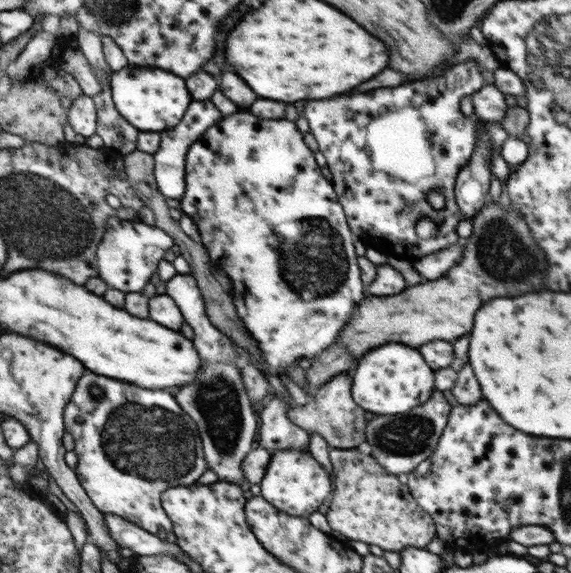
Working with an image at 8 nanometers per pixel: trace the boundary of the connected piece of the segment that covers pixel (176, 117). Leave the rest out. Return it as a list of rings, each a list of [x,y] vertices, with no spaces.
[[[127,64],[110,75],[112,99],[116,111],[130,125],[141,132],[163,132],[171,129],[185,115],[191,95],[181,77],[165,73],[161,69],[145,69],[146,66]]]

